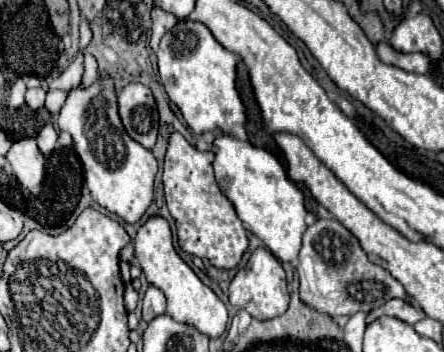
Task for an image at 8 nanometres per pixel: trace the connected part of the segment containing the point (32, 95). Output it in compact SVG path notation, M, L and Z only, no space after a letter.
M30 88L26 92L26 104L32 108L32 110L38 110L44 106L44 98L46 98L46 90L44 88Z

